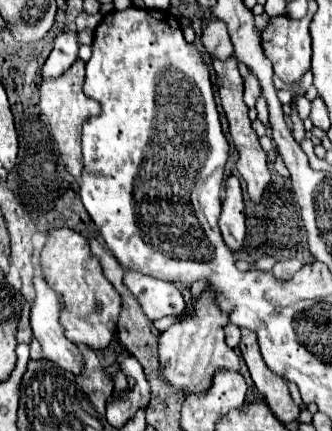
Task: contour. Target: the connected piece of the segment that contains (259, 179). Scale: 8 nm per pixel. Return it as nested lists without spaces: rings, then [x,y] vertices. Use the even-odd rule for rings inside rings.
[[[234,57],[214,59],[214,71],[216,71],[216,81],[218,81],[218,93],[220,93],[220,99],[222,99],[222,109],[224,109],[226,117],[228,117],[230,137],[232,137],[232,141],[236,145],[236,151],[238,151],[238,171],[240,171],[240,175],[246,181],[248,195],[252,197],[254,203],[258,203],[260,197],[262,197],[262,191],[270,183],[270,171],[268,171],[268,165],[266,165],[266,153],[262,151],[258,135],[254,133],[252,123],[248,119],[248,107],[242,101],[244,81],[242,81],[240,71],[238,71],[238,61]]]

